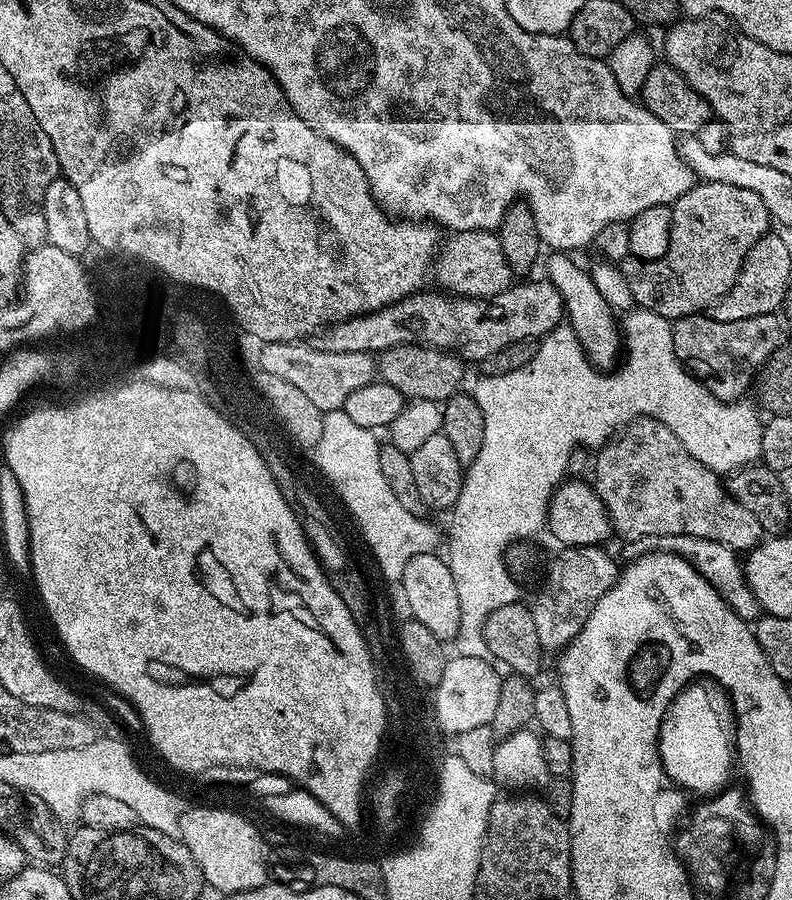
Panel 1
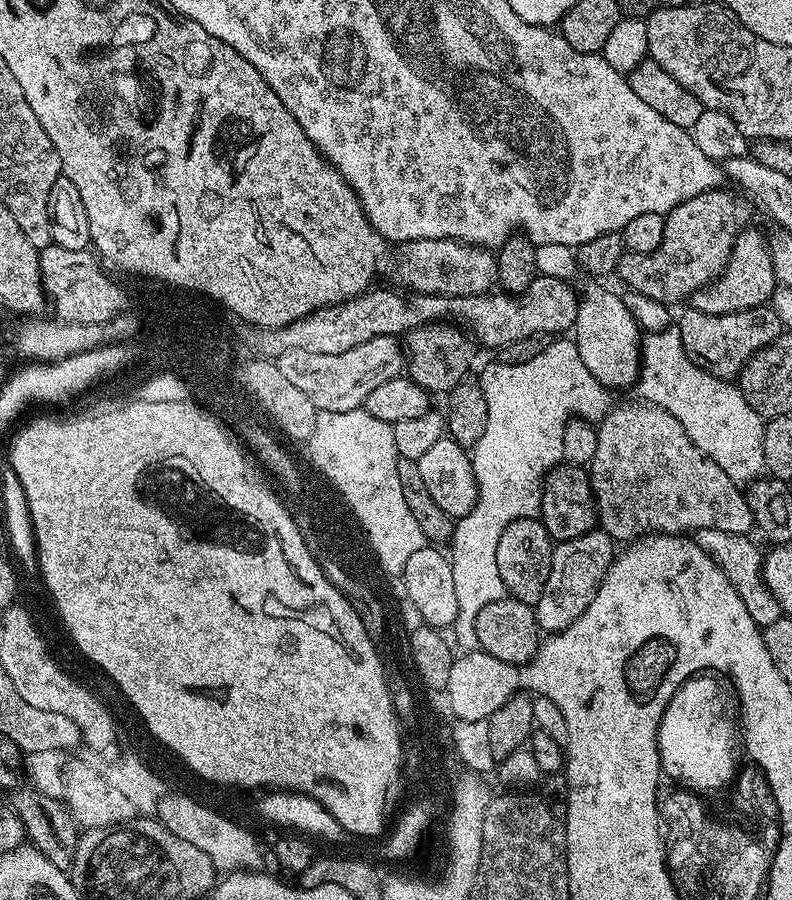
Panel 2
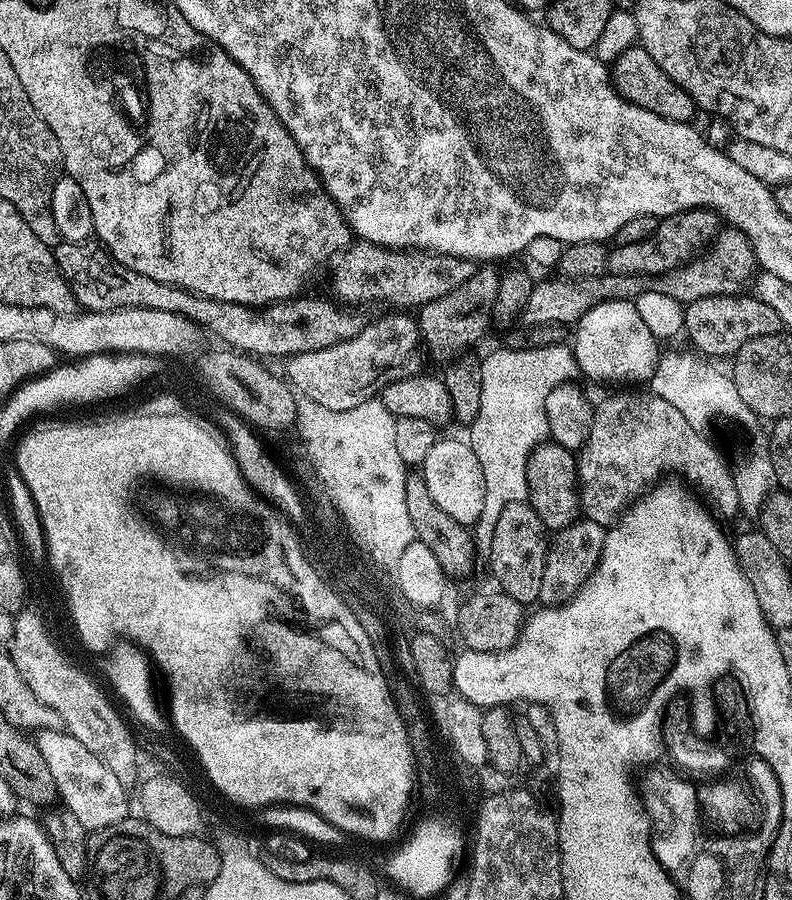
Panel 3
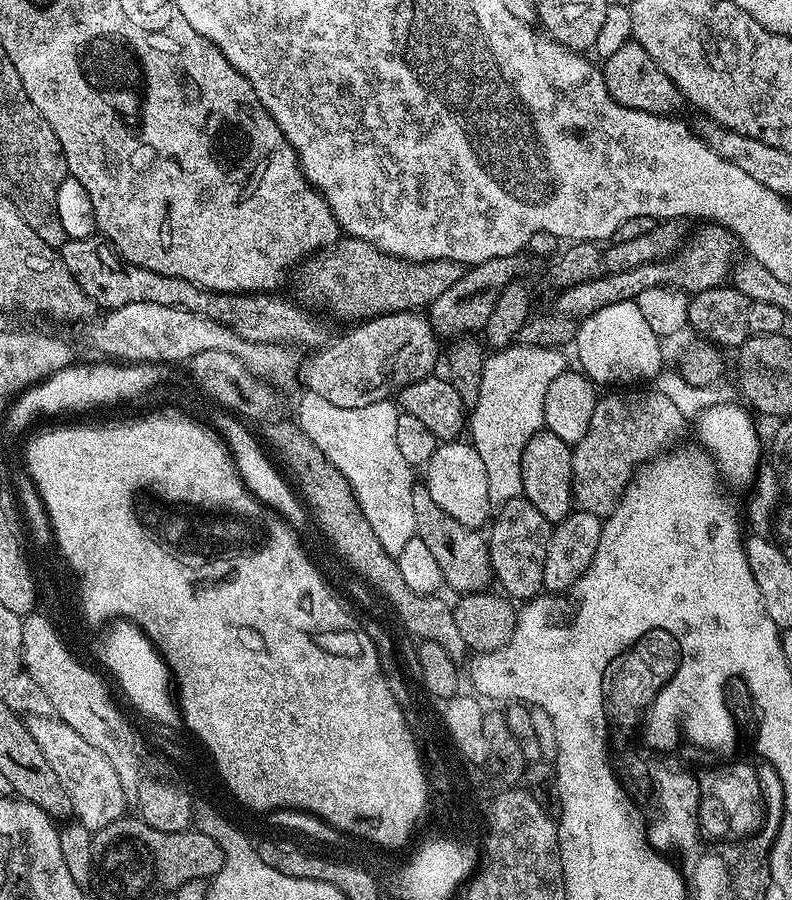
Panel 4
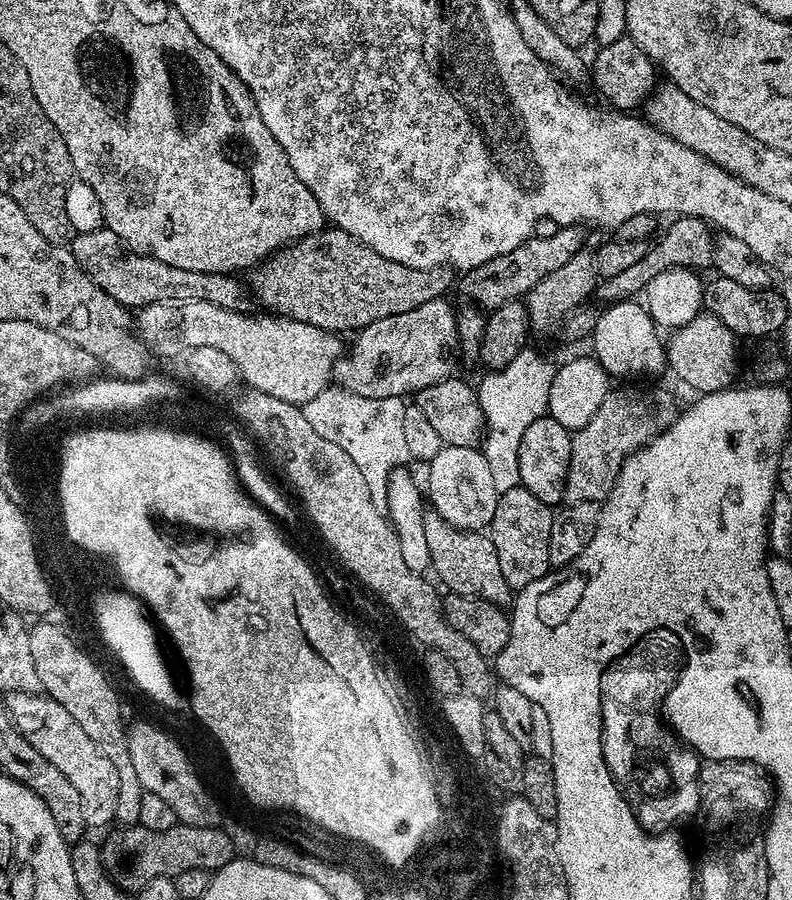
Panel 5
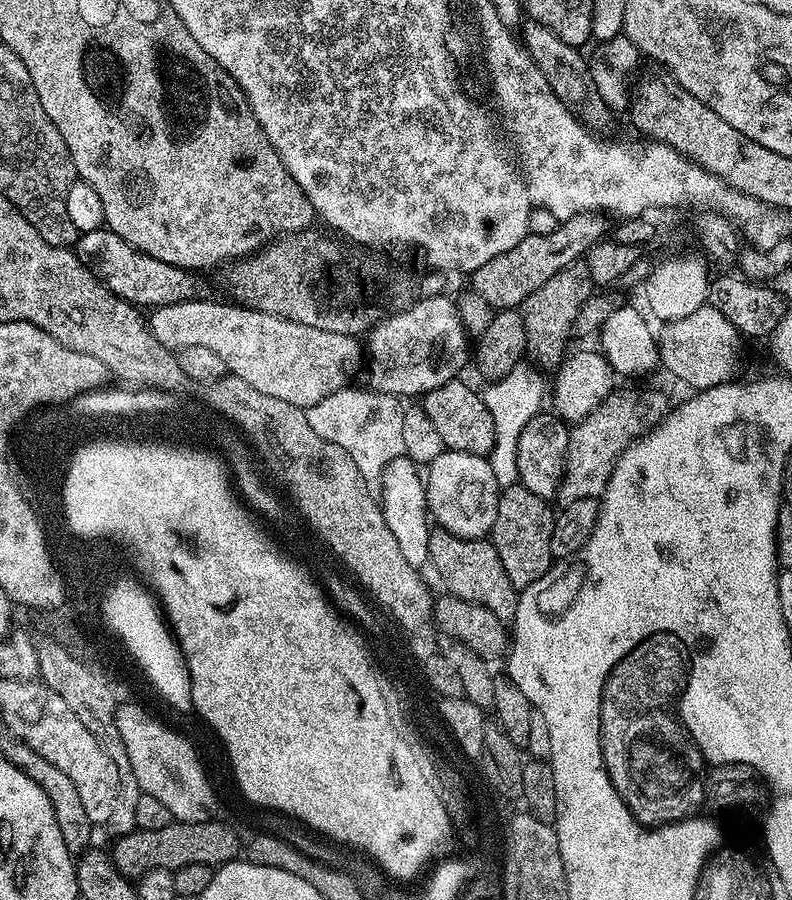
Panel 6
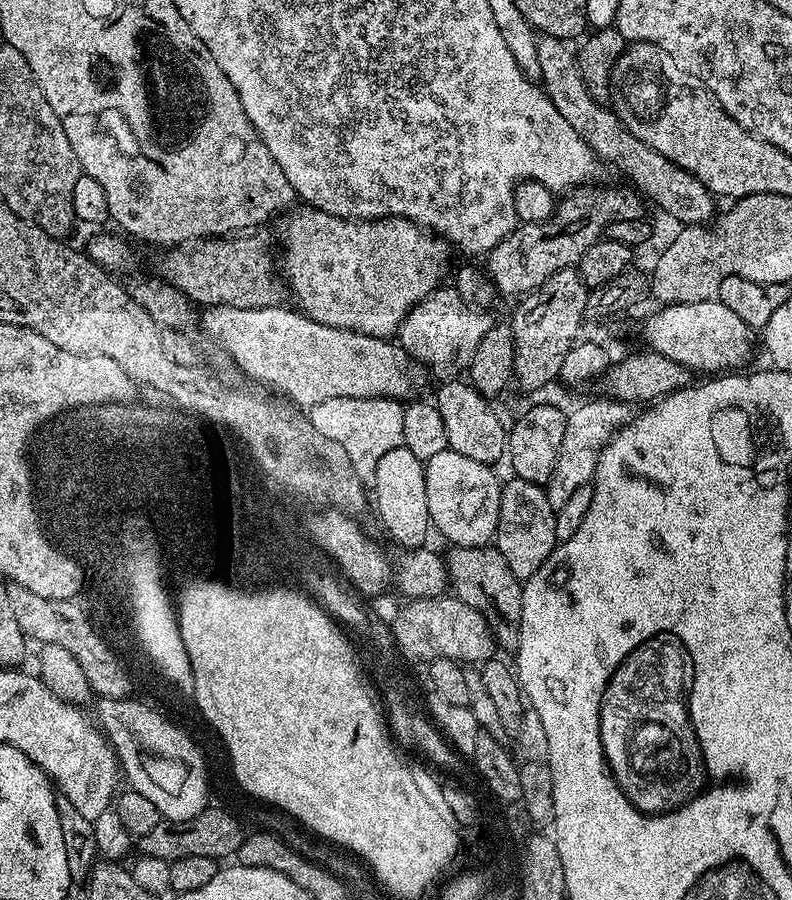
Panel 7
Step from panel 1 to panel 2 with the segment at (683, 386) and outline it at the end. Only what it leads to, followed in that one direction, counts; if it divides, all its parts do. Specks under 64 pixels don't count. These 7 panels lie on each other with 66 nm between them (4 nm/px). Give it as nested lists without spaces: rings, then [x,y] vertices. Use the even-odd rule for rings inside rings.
[[[669,326],[657,332],[647,333],[643,337],[640,345],[640,375],[634,388],[635,391],[640,391],[641,401],[657,404],[662,406],[662,410],[674,414],[674,418],[682,422],[682,430],[686,430],[690,442],[694,442],[694,446],[698,446],[698,450],[702,450],[706,458],[718,462],[718,466],[727,468],[737,484],[745,485],[750,476],[756,474],[754,472],[757,468],[758,470],[764,468],[764,456],[760,453],[760,438],[764,436],[765,421],[750,406],[750,402],[746,402],[739,386],[720,380],[717,376],[711,376],[688,357],[682,346],[679,327]],[[568,338],[553,339],[542,354],[521,364],[488,364],[478,376],[488,415],[482,438],[470,449],[478,498],[470,512],[455,521],[450,541],[458,602],[455,643],[460,643],[465,653],[480,647],[474,622],[482,606],[506,596],[495,557],[503,530],[515,519],[539,517],[544,478],[564,459],[563,432],[570,418],[599,422],[610,410],[609,389],[586,370],[575,343],[564,339]]]

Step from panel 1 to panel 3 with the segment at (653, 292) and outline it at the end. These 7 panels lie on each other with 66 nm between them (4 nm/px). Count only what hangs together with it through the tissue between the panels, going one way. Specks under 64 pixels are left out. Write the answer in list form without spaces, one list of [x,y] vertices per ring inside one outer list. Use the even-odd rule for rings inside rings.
[[[707,207],[691,208],[685,212],[670,214],[669,216],[663,217],[663,219],[657,223],[656,233],[650,238],[642,242],[616,244],[608,254],[608,271],[618,274],[619,276],[643,276],[645,278],[662,277],[696,260],[697,257],[713,243],[721,227],[721,217]]]

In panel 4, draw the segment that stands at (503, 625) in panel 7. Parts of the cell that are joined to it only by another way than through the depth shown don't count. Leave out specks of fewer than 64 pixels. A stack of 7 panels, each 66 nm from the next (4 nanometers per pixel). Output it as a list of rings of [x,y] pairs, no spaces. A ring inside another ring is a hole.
[[[413,483],[410,506],[414,506],[415,539],[426,542],[430,554],[434,554],[438,570],[442,570],[444,584],[452,587],[456,594],[485,591],[494,580],[487,539],[483,535],[480,537],[477,529],[462,526],[462,522],[450,518],[450,514],[430,498],[427,483]]]

